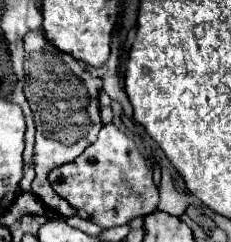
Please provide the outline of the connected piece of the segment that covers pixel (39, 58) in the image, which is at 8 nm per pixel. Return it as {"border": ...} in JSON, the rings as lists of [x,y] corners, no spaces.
{"border":[[[43,29],[29,31],[25,37],[25,97],[29,101],[29,107],[35,117],[37,135],[35,135],[35,179],[33,179],[33,193],[53,211],[71,217],[77,215],[77,209],[71,207],[63,197],[59,197],[47,175],[75,157],[79,157],[95,139],[99,129],[103,127],[99,117],[99,93],[103,87],[103,81],[99,77],[93,77],[87,71],[87,65],[73,59],[69,53],[59,51],[55,45],[51,45],[45,39]]]}

